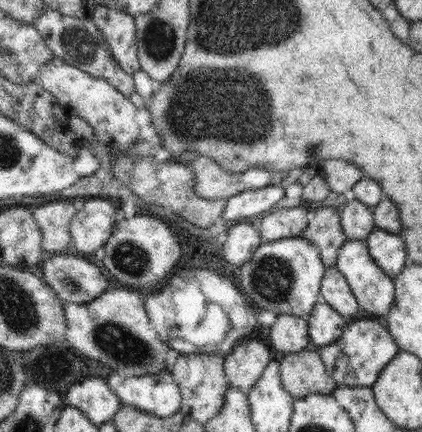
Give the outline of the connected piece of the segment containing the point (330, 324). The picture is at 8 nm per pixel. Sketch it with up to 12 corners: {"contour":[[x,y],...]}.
{"contour":[[324,301],[307,321],[310,341],[328,347],[349,319]]}

